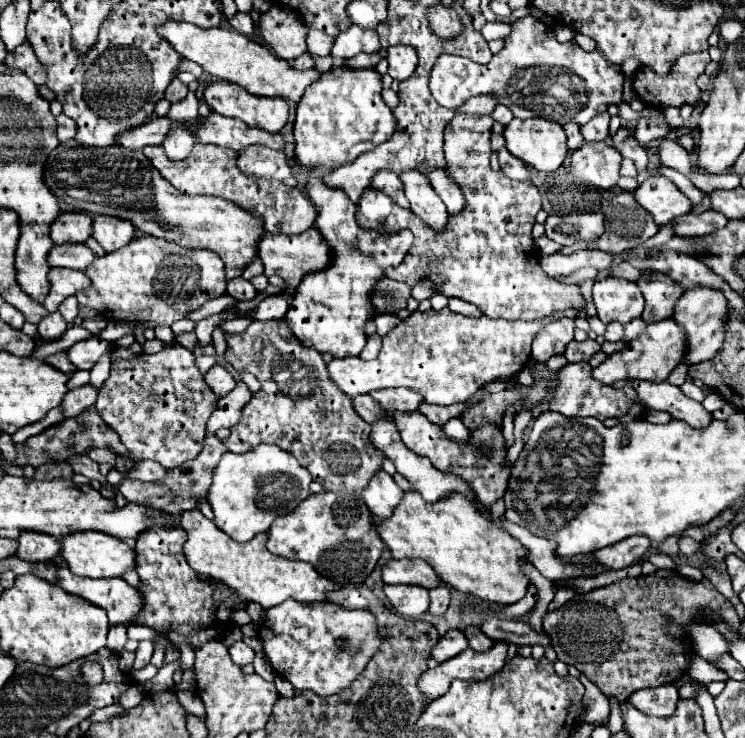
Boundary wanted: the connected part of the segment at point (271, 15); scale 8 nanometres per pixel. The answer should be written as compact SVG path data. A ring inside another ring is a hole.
M273 6L261 14L263 40L283 60L295 60L307 52L307 26L287 6Z

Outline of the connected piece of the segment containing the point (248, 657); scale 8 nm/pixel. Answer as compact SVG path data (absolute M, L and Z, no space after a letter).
M235 642L231 648L229 648L229 654L233 658L233 662L237 666L243 666L243 664L251 664L253 658L255 658L255 652L245 644L245 642Z

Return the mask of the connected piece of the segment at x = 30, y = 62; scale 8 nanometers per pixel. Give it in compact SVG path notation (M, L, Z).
M27 44L27 48L23 48L21 45L13 52L9 52L3 62L25 73L37 86L43 86L47 82L47 76L45 76L47 70L37 60L31 44Z

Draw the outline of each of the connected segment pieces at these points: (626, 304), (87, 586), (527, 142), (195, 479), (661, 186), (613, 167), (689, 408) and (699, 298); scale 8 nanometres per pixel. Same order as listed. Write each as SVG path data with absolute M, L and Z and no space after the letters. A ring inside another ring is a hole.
M619 278L597 280L593 286L593 302L597 306L597 316L603 324L627 324L633 318L641 316L645 304L637 284Z
M61 560L57 562L59 570L57 570L57 586L61 586L65 592L69 594L77 594L77 596L83 596L85 600L97 604L99 608L103 608L109 616L109 622L111 624L129 624L133 622L133 618L141 612L141 594L137 588L129 586L123 578L83 578L83 576L75 576L69 568L67 568L67 562Z
M513 118L503 132L505 140L507 140L507 150L527 162L527 166L535 168L535 170L543 170L543 172L553 172L557 170L565 156L567 156L567 144L565 144L565 132L563 126L555 120L545 120L545 118L533 118L533 120L519 120Z
M207 434L205 438L205 448L201 450L201 454L195 460L189 460L173 470L167 470L167 476L161 480L153 480L153 482L143 482L143 480L131 480L131 478L123 478L115 490L127 500L127 502L137 502L143 506L157 506L159 510L165 510L167 514L181 514L185 510L193 510L195 508L195 498L207 494L209 486L211 486L211 476L215 466L219 464L221 456L227 452L227 448L223 446L223 442L213 436Z
M651 176L643 180L633 192L637 202L653 214L659 226L669 224L681 214L689 214L693 210L693 202L665 176Z
M605 142L583 144L571 154L569 168L571 174L583 184L609 190L619 180L621 154Z
M633 382L633 388L651 410L669 412L673 418L683 420L693 428L705 428L713 420L711 412L687 398L679 386L671 386L669 382Z
M695 286L693 290L685 290L683 296L679 298L675 310L673 310L673 320L685 330L687 338L687 348L685 348L685 358L681 360L683 364L699 364L705 360L711 360L717 350L721 348L723 336L725 336L725 314L727 314L727 302L725 296L719 290L709 290L703 286Z

